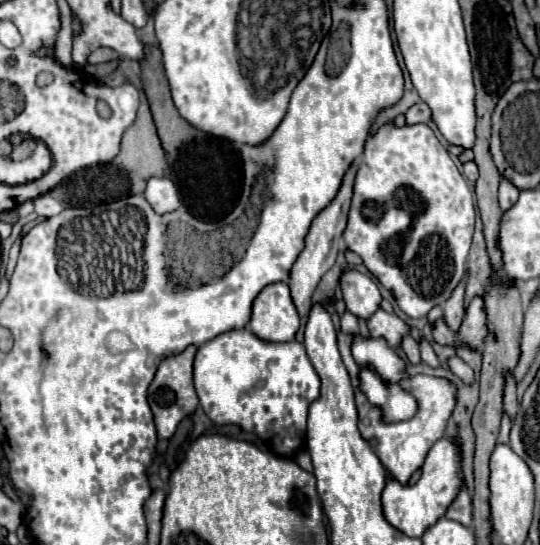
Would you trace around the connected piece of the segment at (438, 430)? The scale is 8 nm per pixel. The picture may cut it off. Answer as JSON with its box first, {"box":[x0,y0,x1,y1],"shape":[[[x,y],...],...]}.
{"box":[339,333,457,485],"shape":[[[339,333],[339,351],[341,351],[343,363],[345,363],[345,367],[347,367],[349,375],[351,375],[353,387],[355,387],[355,401],[357,401],[357,411],[359,411],[359,431],[371,443],[373,451],[381,459],[381,463],[387,469],[389,477],[397,479],[397,481],[401,481],[405,485],[409,481],[409,477],[417,469],[421,469],[421,465],[423,465],[429,449],[433,447],[433,443],[443,437],[447,421],[449,421],[449,417],[451,417],[451,413],[455,409],[455,403],[457,403],[457,387],[449,379],[445,379],[445,377],[433,377],[433,375],[415,375],[415,377],[407,379],[403,383],[403,387],[413,393],[413,397],[419,403],[419,411],[409,421],[389,423],[387,425],[387,423],[381,423],[381,411],[377,407],[373,407],[365,399],[365,395],[359,391],[359,379],[357,379],[359,367],[357,367],[353,355],[351,355],[351,335]]]}

